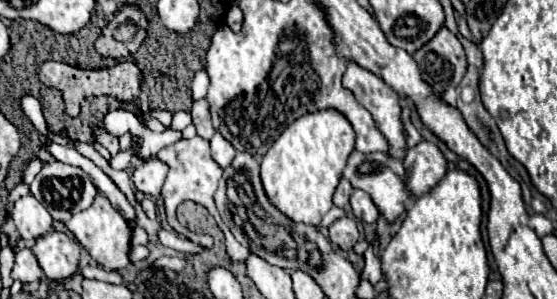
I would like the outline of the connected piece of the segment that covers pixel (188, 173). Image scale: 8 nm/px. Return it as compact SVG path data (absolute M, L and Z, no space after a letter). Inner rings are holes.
M196 135L191 139L181 139L177 143L171 143L167 147L163 147L153 159L159 159L163 161L167 167L169 167L169 173L165 177L165 183L163 183L163 189L161 189L161 197L163 197L163 203L165 203L165 213L167 213L167 223L181 235L185 235L187 239L195 241L195 243L201 243L203 247L211 247L213 245L213 237L211 235L199 235L199 233L193 233L189 229L185 229L183 225L177 223L177 217L175 217L175 209L183 203L183 201L195 201L199 205L203 205L215 219L215 223L219 225L219 229L225 233L225 245L227 245L227 253L233 261L243 261L251 255L249 247L243 247L235 237L233 233L229 231L229 227L221 221L221 215L215 207L215 201L213 201L213 193L217 189L217 183L221 179L221 173L223 169L215 163L215 159L211 157L211 151L209 151L209 141Z

